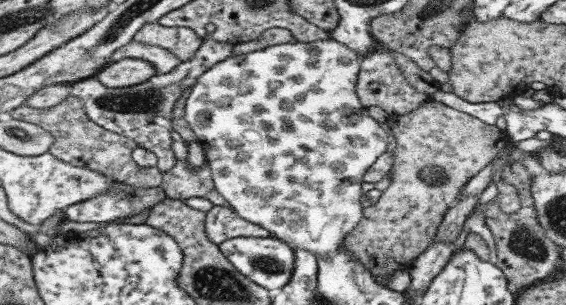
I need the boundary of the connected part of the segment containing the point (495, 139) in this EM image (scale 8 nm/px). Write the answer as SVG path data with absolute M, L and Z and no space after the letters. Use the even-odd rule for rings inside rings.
M433 100L422 104L410 114L390 115L390 118L395 118L395 121L389 121L393 132L391 149L394 157L390 172L391 183L382 191L379 200L363 208L360 222L343 240L347 251L374 275L376 282L388 288L385 280L394 271L408 270L414 259L431 244L446 211L458 200L465 184L510 143L505 131L496 125L486 124L471 114Z

